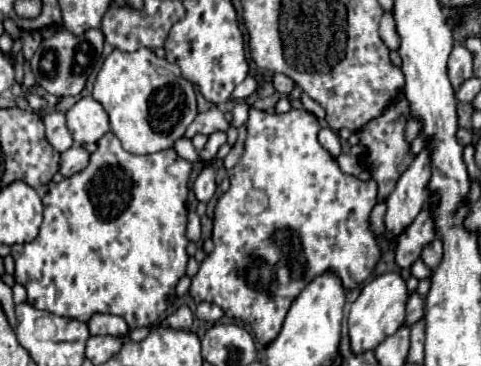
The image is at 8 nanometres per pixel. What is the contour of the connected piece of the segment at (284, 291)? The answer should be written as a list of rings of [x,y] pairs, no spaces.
[[[251,107],[249,109],[249,121],[247,121],[247,139],[245,139],[245,147],[243,147],[243,155],[239,159],[239,163],[227,171],[229,179],[231,179],[231,187],[229,191],[225,191],[221,195],[221,199],[217,201],[217,207],[215,207],[215,219],[213,219],[213,243],[215,243],[215,249],[205,257],[203,265],[199,267],[199,273],[193,277],[193,283],[191,283],[191,297],[195,299],[195,303],[201,303],[201,301],[207,301],[207,303],[215,303],[219,305],[227,317],[231,319],[237,319],[241,323],[245,323],[251,331],[253,331],[253,337],[255,341],[261,345],[261,347],[267,347],[281,331],[283,327],[283,319],[287,315],[287,311],[291,309],[293,301],[301,295],[301,291],[319,275],[323,273],[333,273],[339,277],[339,281],[343,283],[345,291],[351,291],[359,285],[359,281],[365,281],[371,271],[375,269],[379,257],[381,257],[381,249],[375,241],[375,235],[369,227],[369,215],[373,211],[373,207],[377,205],[377,183],[375,181],[361,181],[353,175],[347,175],[339,169],[339,163],[337,159],[325,151],[319,141],[317,141],[317,133],[319,133],[319,121],[313,113],[305,111],[305,109],[291,109],[287,113],[269,113],[269,111],[261,111],[261,109],[255,109]]]

